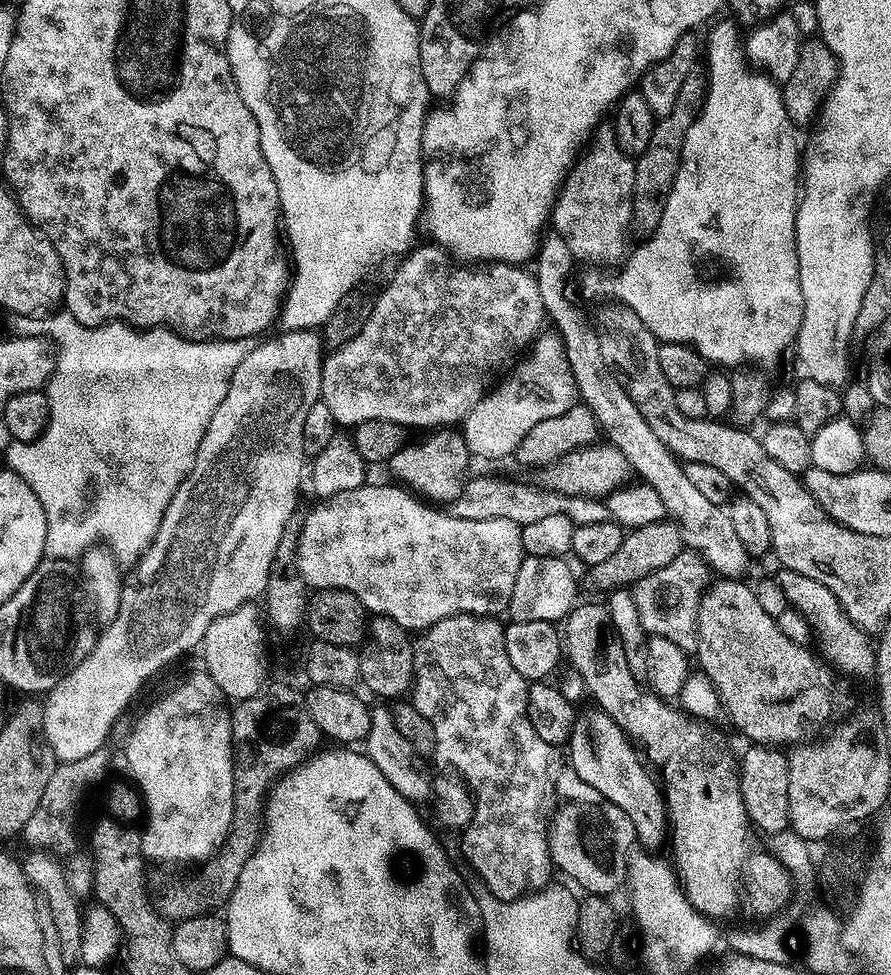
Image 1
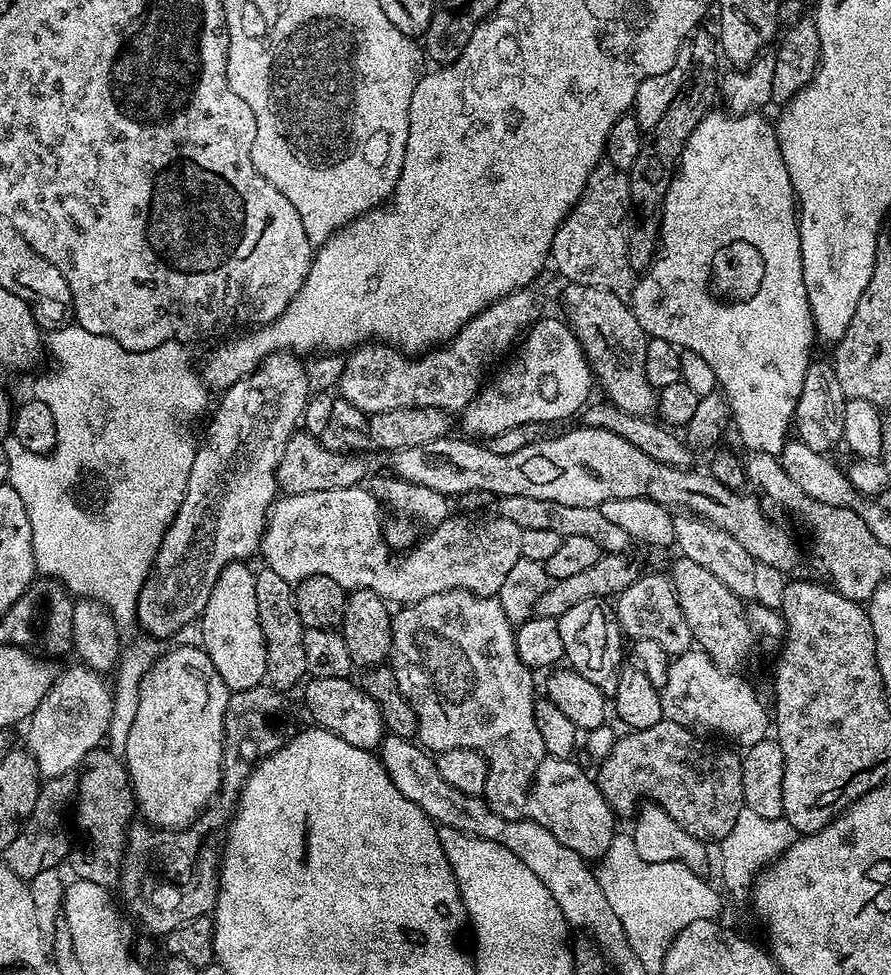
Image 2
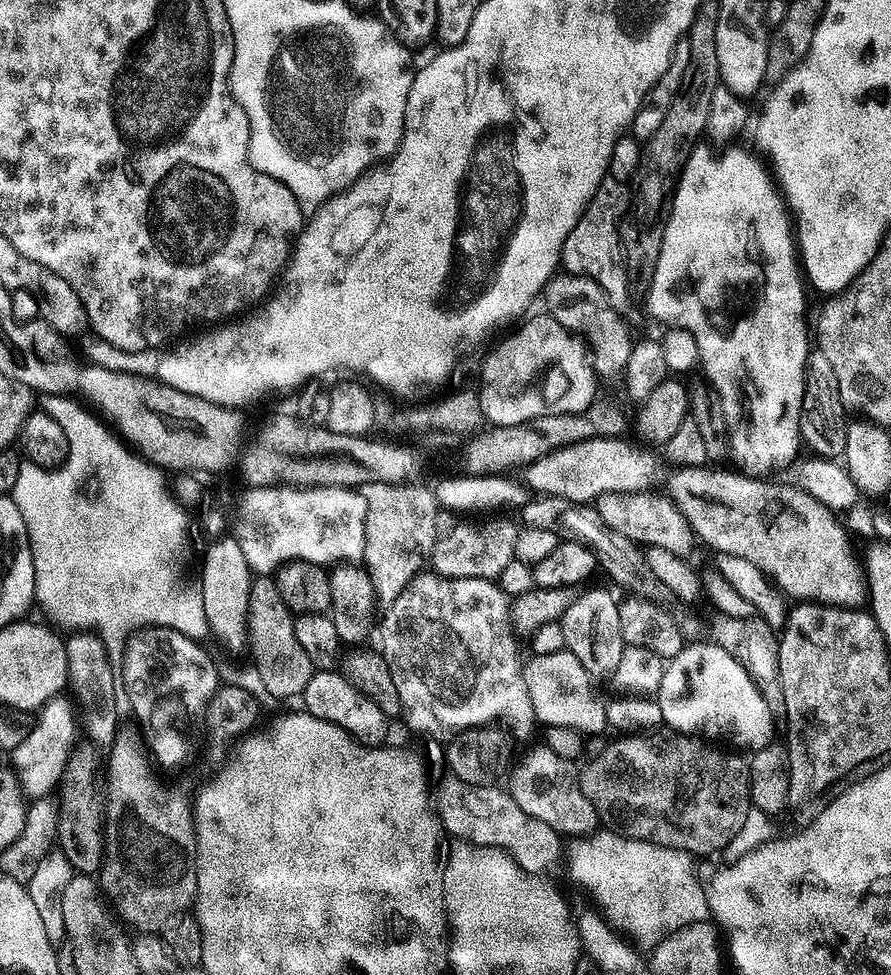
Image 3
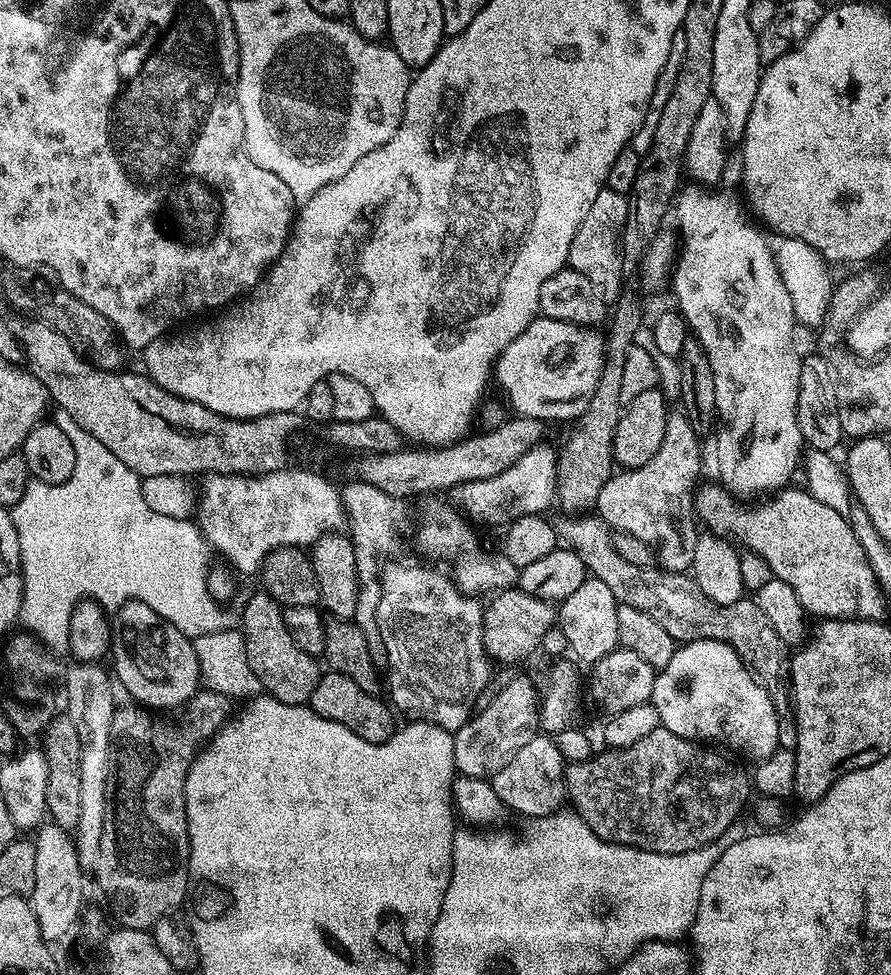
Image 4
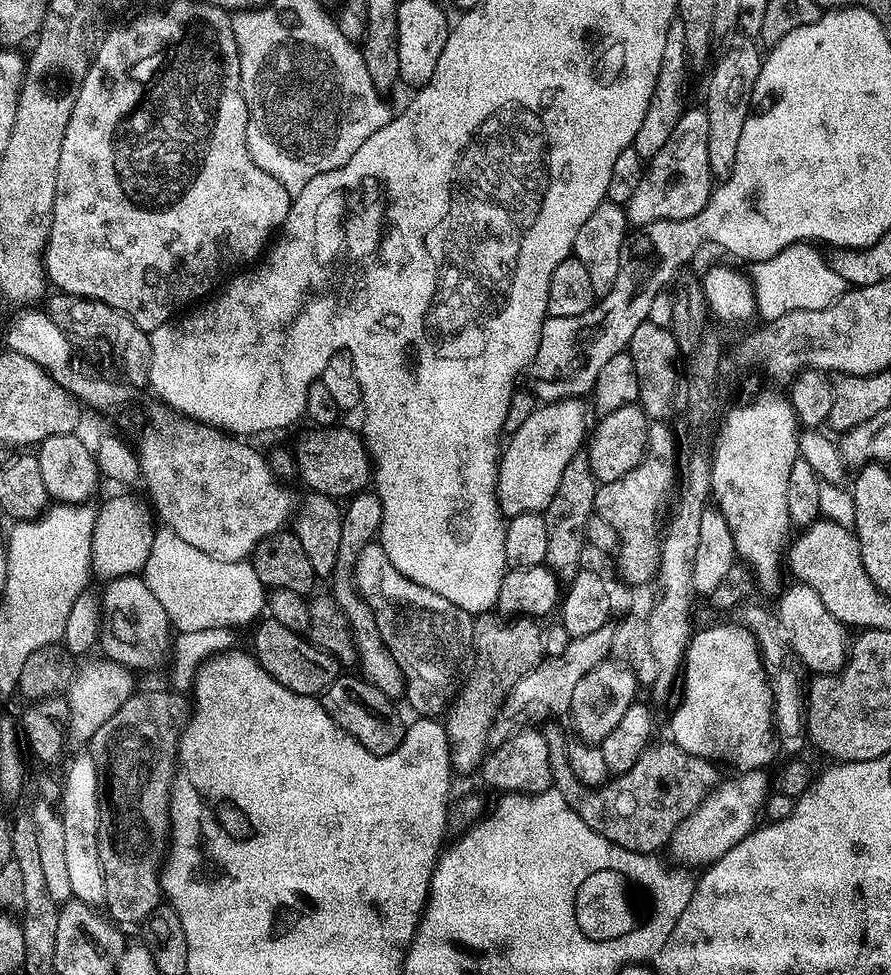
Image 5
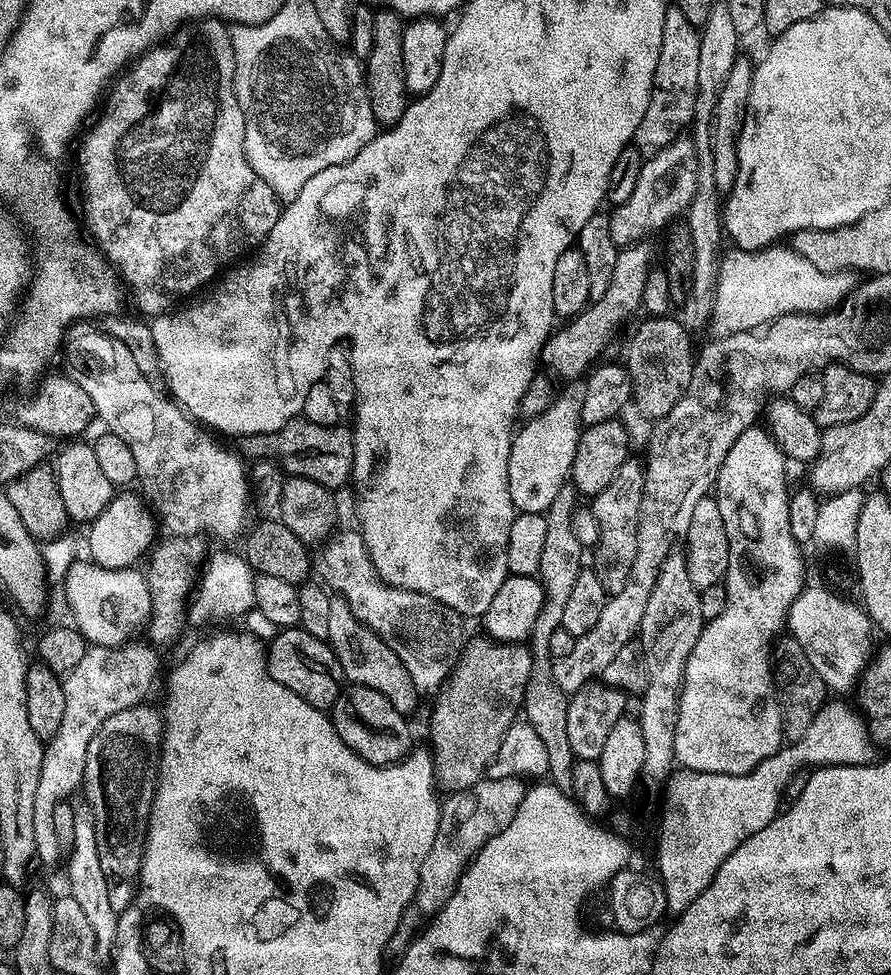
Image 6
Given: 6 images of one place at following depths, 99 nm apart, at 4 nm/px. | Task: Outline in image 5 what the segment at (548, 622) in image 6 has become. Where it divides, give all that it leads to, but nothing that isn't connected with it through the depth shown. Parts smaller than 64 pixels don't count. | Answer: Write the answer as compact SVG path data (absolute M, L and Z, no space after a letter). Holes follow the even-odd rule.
M580 450L570 458L566 470L559 479L558 490L550 499L548 508L542 515L546 522L546 558L544 563L555 573L557 580L570 582L581 571L586 541L586 522L590 522L596 510L596 490L598 482L590 468L587 451ZM548 722L542 731L546 738L546 746L550 750L550 770L552 771L552 787L566 798L568 808L590 826L602 838L612 844L625 847L626 850L659 853L660 847L671 841L678 826L704 799L712 793L718 783L717 765L701 756L691 756L674 742L668 744L649 743L644 753L619 777L620 788L613 782L598 785L584 784L574 778L574 770L570 770L568 761L568 744L564 740L564 732L559 723ZM620 792L620 804L616 804L616 795Z

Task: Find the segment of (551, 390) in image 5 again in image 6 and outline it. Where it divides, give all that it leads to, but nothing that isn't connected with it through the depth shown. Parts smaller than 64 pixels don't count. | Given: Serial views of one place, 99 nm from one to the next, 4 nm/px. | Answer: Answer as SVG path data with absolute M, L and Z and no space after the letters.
M651 239L637 240L635 244L623 245L616 253L614 274L610 286L602 298L592 300L583 312L571 317L565 328L557 327L540 352L539 363L549 368L557 380L569 382L581 379L601 359L600 355L608 348L608 343L620 332L620 327L642 308L642 294L646 290L646 280L654 271L652 263L656 260L656 248Z

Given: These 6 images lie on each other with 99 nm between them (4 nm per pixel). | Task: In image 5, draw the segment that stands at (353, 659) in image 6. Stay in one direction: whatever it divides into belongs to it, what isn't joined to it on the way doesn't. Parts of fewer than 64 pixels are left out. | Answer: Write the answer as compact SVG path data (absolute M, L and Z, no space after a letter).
M372 490L358 492L343 505L340 517L342 518L342 538L338 541L338 562L334 564L330 577L330 583L332 583L330 594L336 599L338 606L342 606L346 614L346 622L350 622L350 630L356 643L356 664L359 675L378 690L382 690L382 694L393 698L403 697L404 675L402 670L398 662L394 662L386 642L382 642L382 634L378 634L378 622L374 622L374 610L370 610L370 606L356 588L358 558L364 547L377 539L380 531L382 522L380 499Z

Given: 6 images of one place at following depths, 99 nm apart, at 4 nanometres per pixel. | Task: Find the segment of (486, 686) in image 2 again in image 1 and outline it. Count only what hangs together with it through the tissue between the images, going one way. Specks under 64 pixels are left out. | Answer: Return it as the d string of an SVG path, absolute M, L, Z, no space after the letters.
M463 612L457 616L447 616L442 618L436 624L429 625L428 628L423 629L415 637L412 645L412 687L410 689L410 703L418 710L418 714L422 714L422 718L426 718L430 722L430 726L434 730L434 738L436 739L436 746L434 749L434 756L437 756L444 764L449 764L449 769L455 770L463 778L464 782L472 789L472 801L476 803L474 806L474 814L472 820L469 822L468 827L463 829L462 835L464 836L460 840L460 848L464 851L464 860L473 868L474 871L480 875L480 880L485 884L487 891L491 895L499 897L500 900L515 900L517 896L521 895L525 890L537 889L539 886L544 886L549 883L548 875L554 872L554 865L552 863L552 856L548 852L548 830L550 827L550 809L553 807L556 800L556 773L558 771L558 763L556 764L556 752L557 749L553 745L542 742L542 738L538 738L538 733L534 730L534 726L530 726L530 718L526 714L526 702L528 701L528 685L529 681L522 678L522 674L518 674L518 670L514 670L513 664L510 662L510 657L506 654L506 642L504 641L504 629L503 623L499 624L499 619L491 616L473 616L471 612Z

